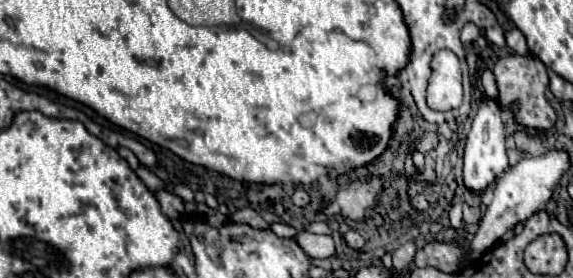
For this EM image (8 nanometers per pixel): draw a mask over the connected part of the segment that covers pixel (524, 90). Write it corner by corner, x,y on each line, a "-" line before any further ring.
507,55
507,57
501,57
495,63
493,73
495,73
497,87
499,87
501,105
509,107
513,103
519,103
519,109
517,109
517,115
515,115
519,125
533,127
533,129
539,129
539,131
547,131
555,125
555,119
557,119
555,111
545,99
545,89
549,85
549,75
547,75
545,65
535,55
527,55
527,57

